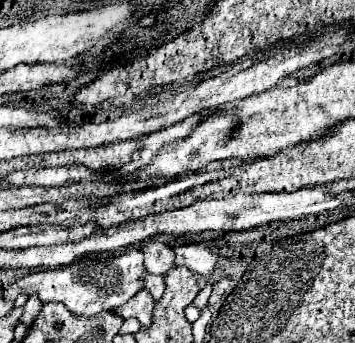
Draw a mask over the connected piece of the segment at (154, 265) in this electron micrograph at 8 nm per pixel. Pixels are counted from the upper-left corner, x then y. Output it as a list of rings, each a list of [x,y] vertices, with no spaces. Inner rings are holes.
[[[149,241],[141,251],[145,255],[145,267],[149,273],[167,275],[171,269],[175,269],[175,253],[161,241]]]

